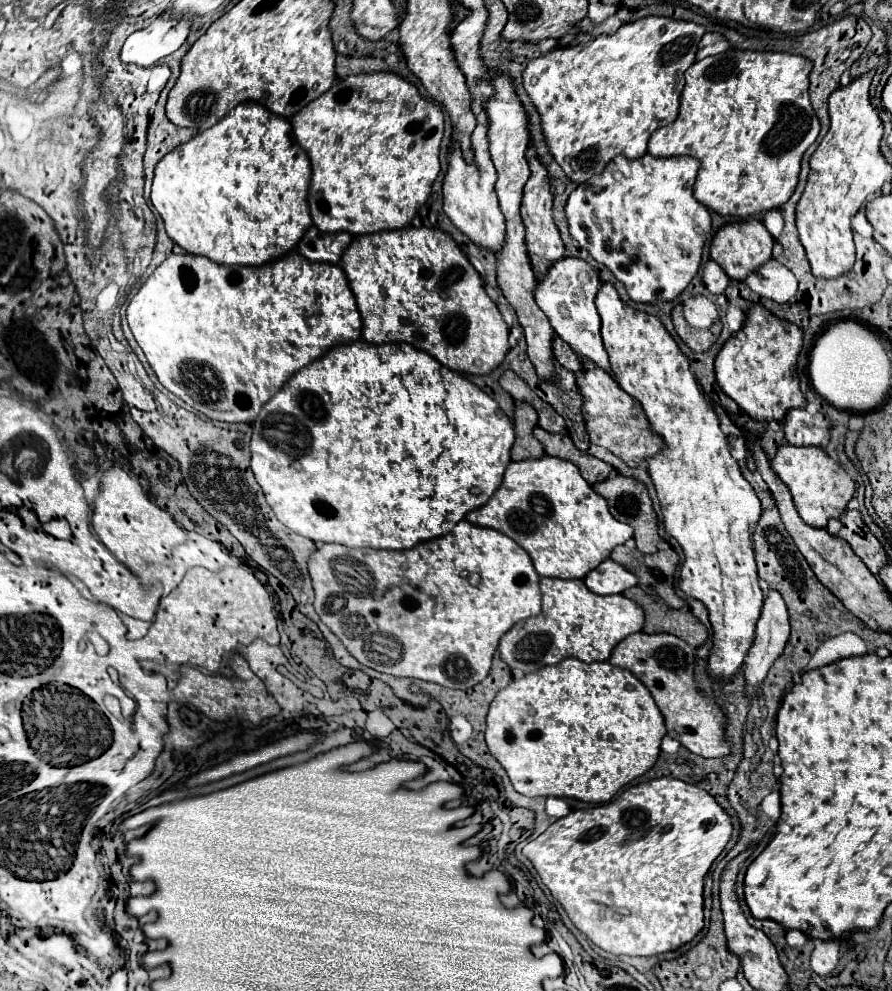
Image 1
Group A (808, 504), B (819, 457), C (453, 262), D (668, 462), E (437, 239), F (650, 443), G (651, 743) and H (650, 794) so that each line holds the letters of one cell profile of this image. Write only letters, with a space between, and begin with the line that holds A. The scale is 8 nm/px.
A B
C E
D
F
G
H

